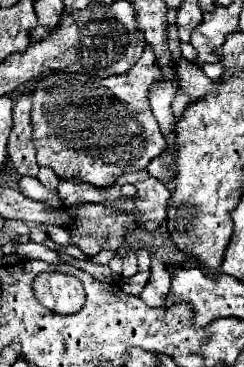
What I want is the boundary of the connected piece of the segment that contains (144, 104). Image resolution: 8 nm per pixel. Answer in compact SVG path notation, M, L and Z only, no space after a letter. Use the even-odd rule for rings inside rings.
M150 48L144 50L142 58L134 64L134 68L130 68L128 72L124 74L116 74L116 76L110 76L110 78L92 78L88 80L84 74L70 74L70 72L50 72L46 74L46 78L38 80L36 88L34 88L34 96L32 96L32 126L34 126L34 134L32 134L32 140L34 140L34 146L36 146L36 158L38 158L38 164L40 166L50 166L54 168L54 172L58 174L58 178L80 178L92 186L110 186L114 184L116 176L124 174L124 172L132 172L132 170L140 170L140 168L146 168L148 162L156 156L160 156L166 148L166 140L164 140L164 134L160 132L160 126L150 110L150 86L154 82L158 82L162 78L162 70L156 62L156 56Z

